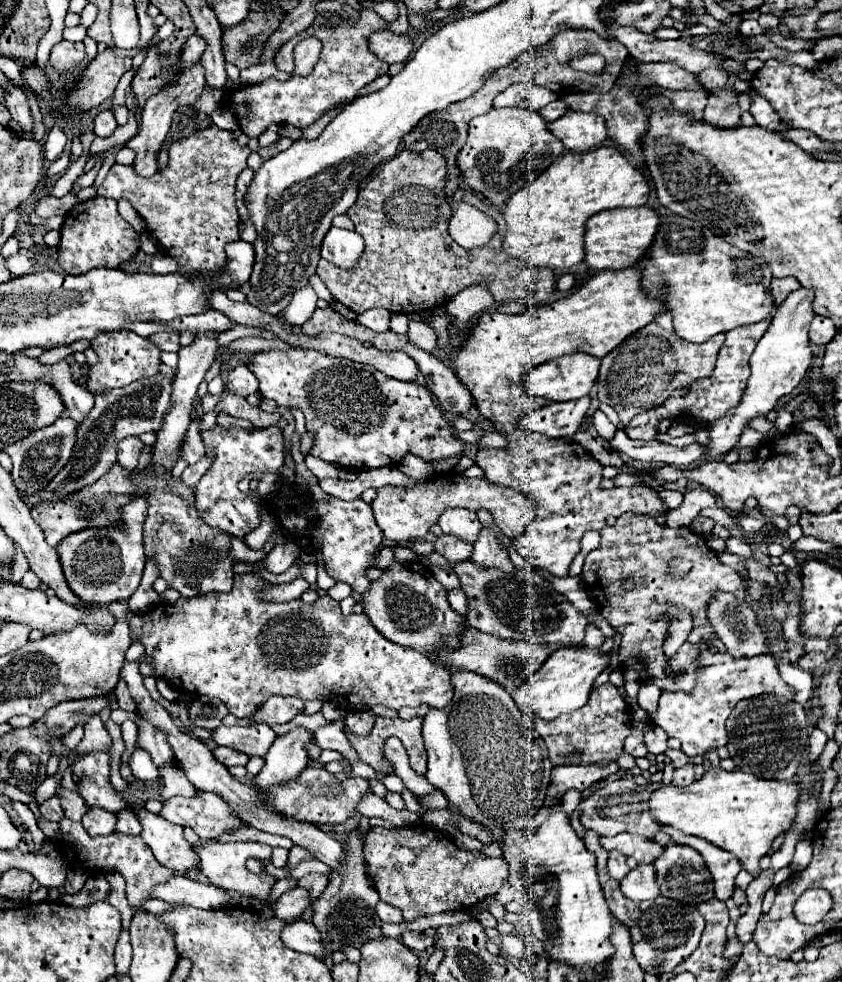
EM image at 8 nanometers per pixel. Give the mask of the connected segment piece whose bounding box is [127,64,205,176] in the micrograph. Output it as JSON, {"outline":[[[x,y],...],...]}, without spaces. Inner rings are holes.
{"outline":[[[195,64],[193,70],[183,72],[181,76],[177,76],[177,80],[173,84],[169,84],[167,88],[163,88],[161,92],[157,92],[155,96],[151,96],[145,102],[143,112],[141,112],[141,130],[133,140],[127,142],[127,147],[135,150],[135,154],[137,154],[135,162],[133,162],[133,170],[139,176],[153,176],[157,172],[157,154],[159,154],[159,148],[163,146],[163,142],[167,138],[173,112],[181,106],[187,106],[187,104],[195,102],[199,98],[201,90],[203,90],[203,86],[205,86],[205,76],[203,76],[203,70],[201,70],[201,64]]]}

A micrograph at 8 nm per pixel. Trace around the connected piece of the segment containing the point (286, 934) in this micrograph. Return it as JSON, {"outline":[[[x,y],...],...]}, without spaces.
{"outline":[[[309,922],[285,924],[285,928],[281,932],[281,940],[291,950],[305,952],[305,954],[325,960],[325,948],[321,944],[321,934],[317,934],[317,928]]]}

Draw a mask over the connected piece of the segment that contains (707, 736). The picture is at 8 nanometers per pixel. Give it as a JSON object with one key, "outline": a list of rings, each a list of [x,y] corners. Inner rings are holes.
{"outline":[[[701,646],[697,664],[703,666],[697,676],[697,684],[691,692],[667,692],[663,690],[663,706],[653,716],[667,736],[681,740],[683,752],[687,756],[703,756],[707,750],[727,744],[725,720],[743,698],[755,698],[759,694],[781,694],[791,698],[791,688],[783,682],[775,658],[771,654],[761,654],[757,658],[729,658],[727,652],[719,652],[715,646]]]}

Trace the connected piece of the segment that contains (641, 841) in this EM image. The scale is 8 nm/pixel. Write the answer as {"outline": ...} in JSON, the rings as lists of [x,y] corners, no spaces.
{"outline":[[[619,834],[619,836],[613,836],[613,838],[599,838],[599,844],[605,850],[617,850],[617,852],[623,852],[625,856],[633,856],[641,864],[651,862],[653,844],[649,840],[645,840],[645,838],[641,838],[641,836]]]}

